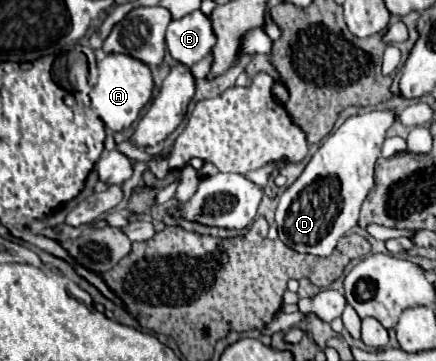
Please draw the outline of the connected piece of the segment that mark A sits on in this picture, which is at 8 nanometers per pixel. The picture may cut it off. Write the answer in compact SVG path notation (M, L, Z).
M122 53L106 55L98 63L98 83L92 95L92 111L104 121L108 129L112 131L128 129L138 119L144 105L152 99L152 89L154 89L154 81L148 65Z

